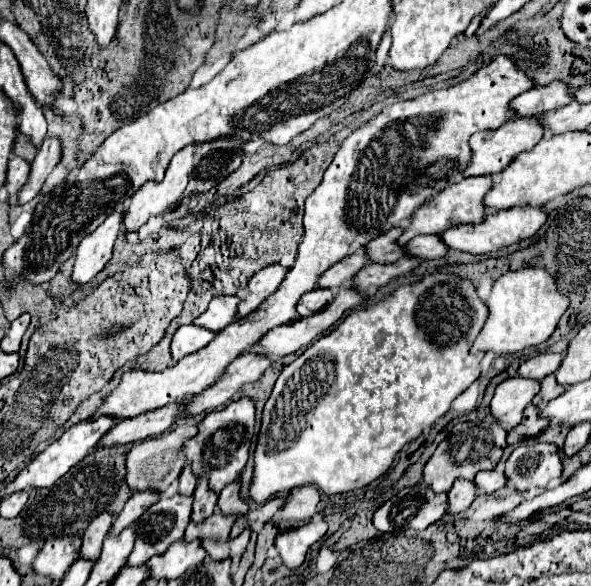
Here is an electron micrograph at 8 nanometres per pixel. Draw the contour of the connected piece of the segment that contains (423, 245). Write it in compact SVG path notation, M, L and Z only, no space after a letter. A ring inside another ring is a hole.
M438 235L416 237L402 247L404 247L406 255L416 257L416 259L438 259L438 257L444 257L448 253L448 247L442 243L442 239Z

